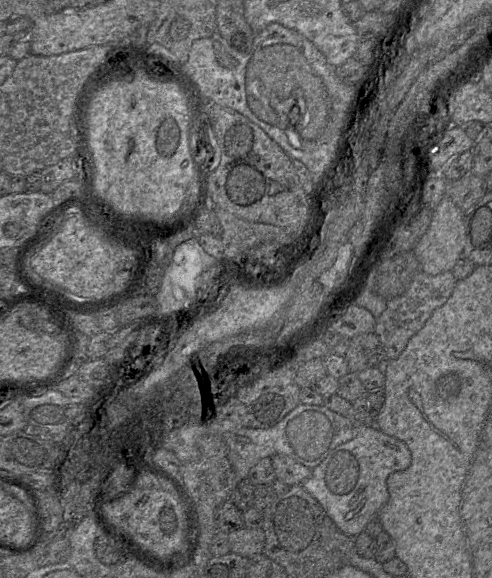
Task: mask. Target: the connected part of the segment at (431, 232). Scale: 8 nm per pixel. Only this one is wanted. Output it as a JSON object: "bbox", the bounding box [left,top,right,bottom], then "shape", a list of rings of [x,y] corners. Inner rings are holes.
{"bbox":[413,196,467,275],"shape":[[[444,196],[433,213],[428,229],[413,249],[421,271],[430,275],[452,271],[462,257],[467,232],[465,213],[448,196]]]}

